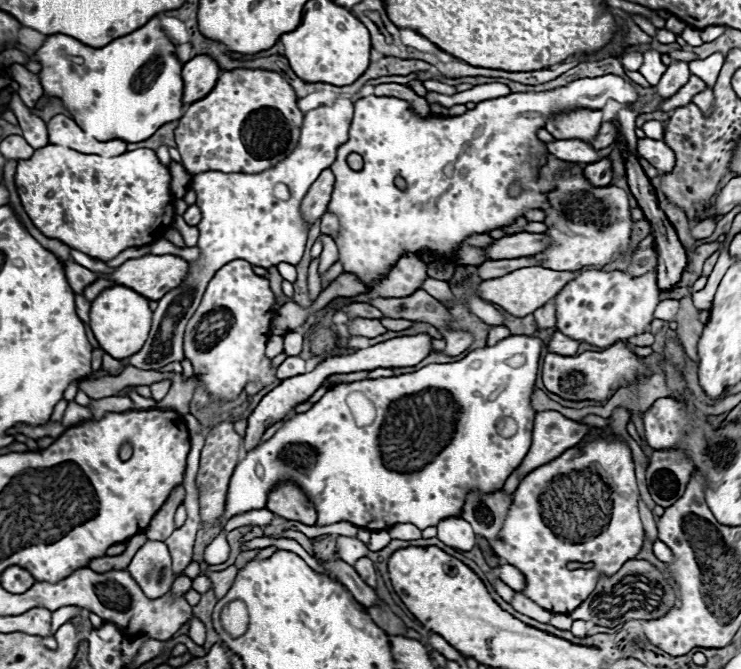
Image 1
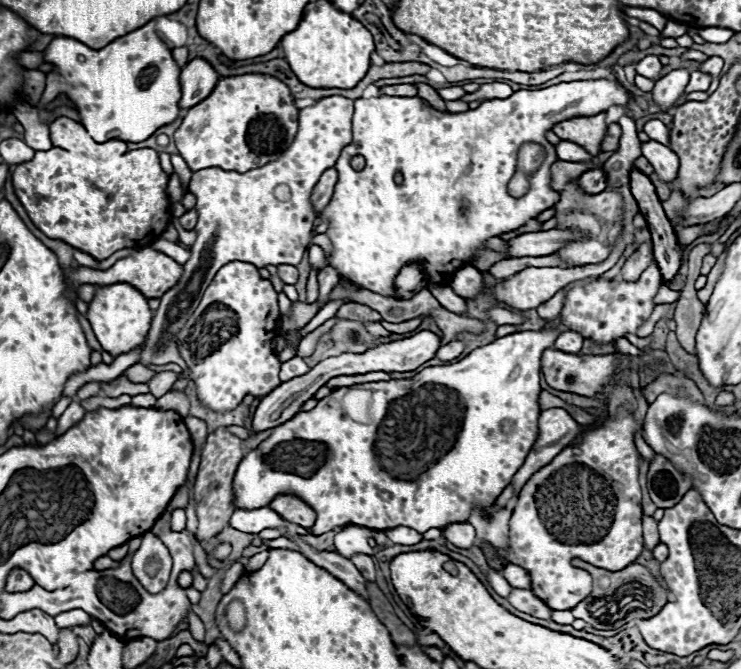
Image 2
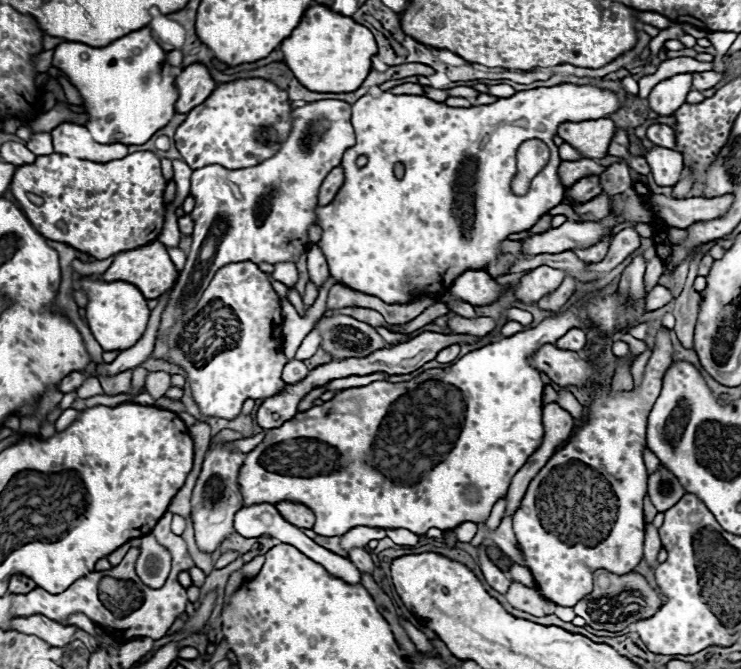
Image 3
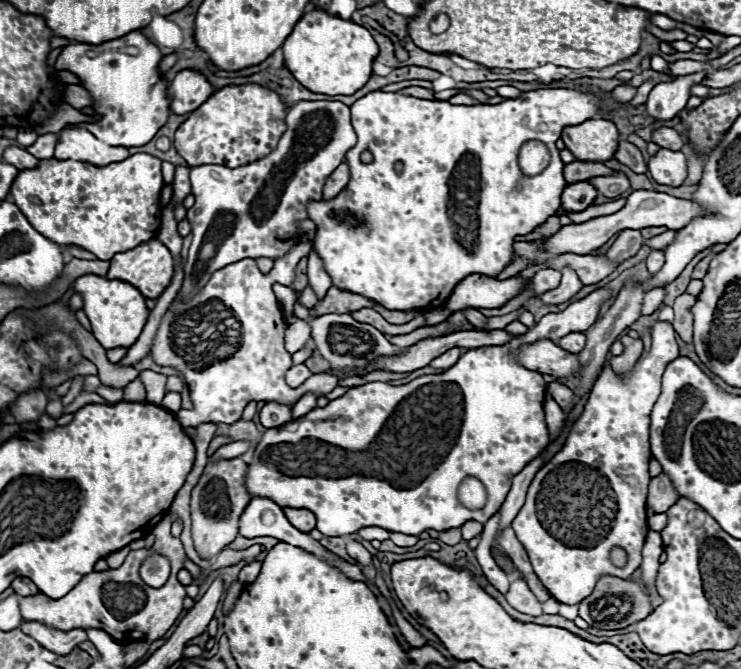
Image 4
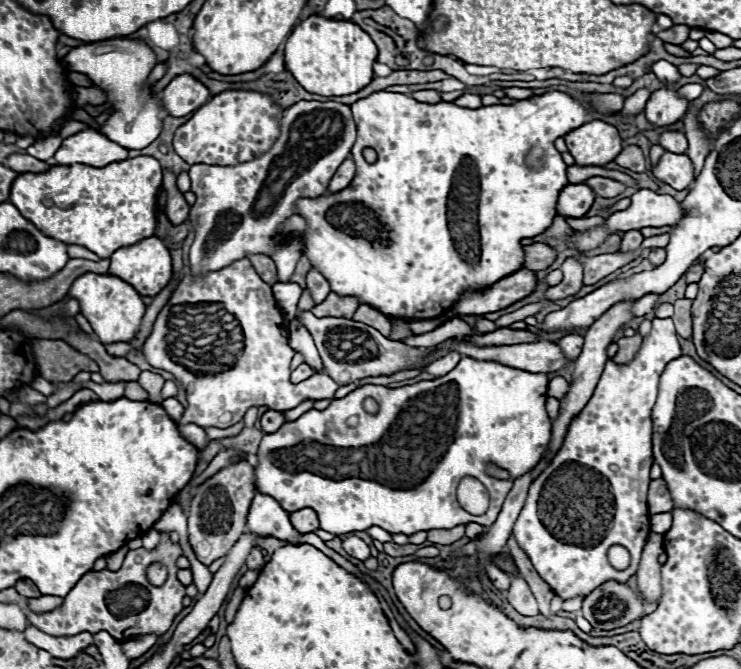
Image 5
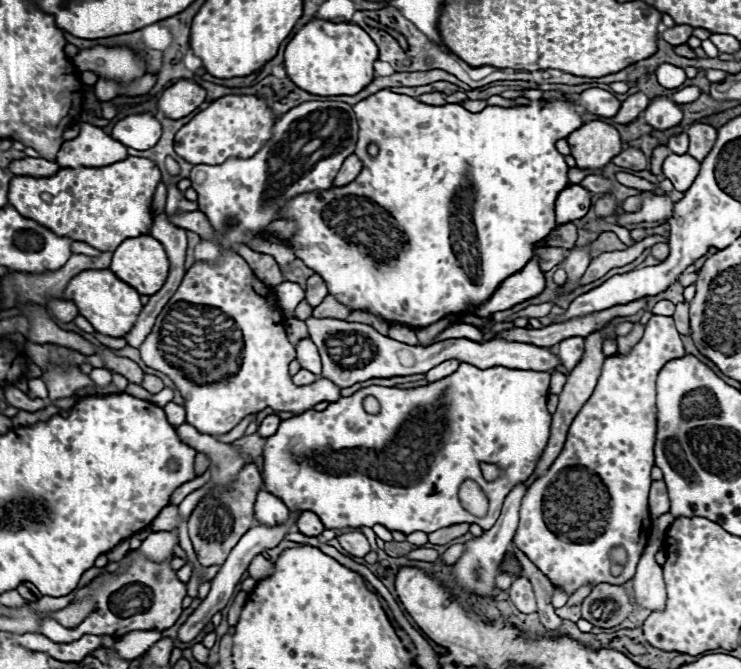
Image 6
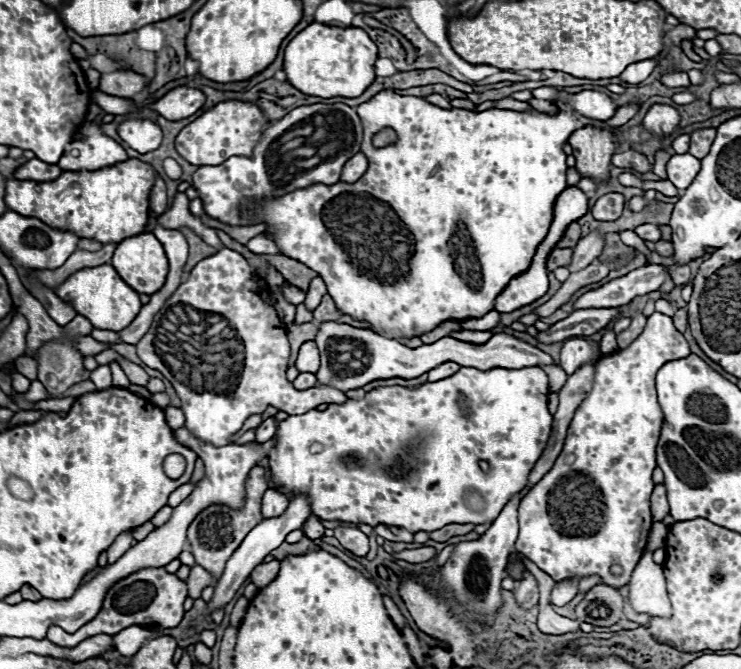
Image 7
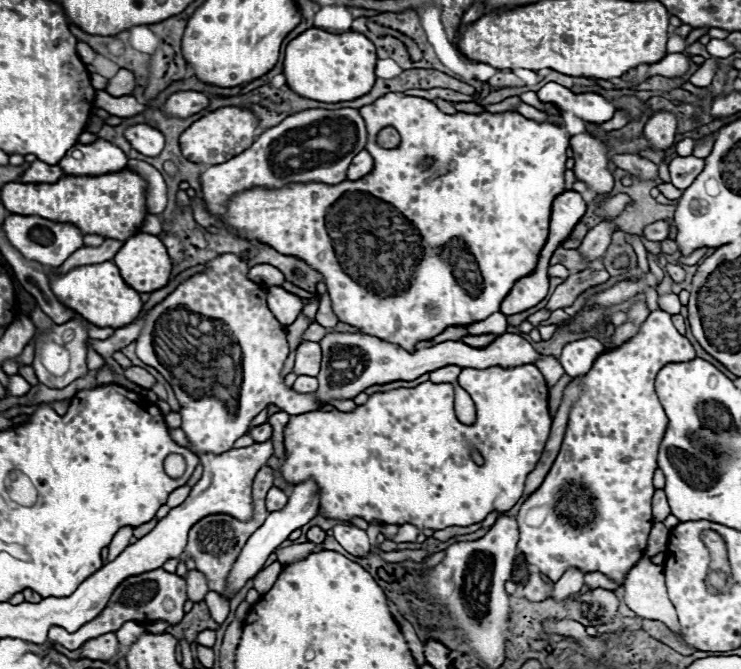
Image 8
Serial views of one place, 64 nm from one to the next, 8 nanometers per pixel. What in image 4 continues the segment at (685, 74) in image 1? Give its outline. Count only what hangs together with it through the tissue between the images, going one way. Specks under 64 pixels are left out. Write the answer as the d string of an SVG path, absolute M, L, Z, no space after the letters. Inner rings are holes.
M702 72L678 76L672 82L656 84L646 102L648 114L656 120L672 120L686 108L686 102L690 96L690 86L698 84L698 82L702 82Z

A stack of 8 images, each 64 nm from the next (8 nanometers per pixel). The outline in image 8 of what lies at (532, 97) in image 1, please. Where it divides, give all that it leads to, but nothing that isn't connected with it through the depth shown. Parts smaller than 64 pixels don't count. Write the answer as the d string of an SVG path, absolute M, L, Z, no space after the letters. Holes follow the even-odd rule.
M384 94L374 104L362 106L360 114L366 120L366 128L368 128L366 150L374 158L374 170L370 174L366 174L360 180L344 180L336 186L324 184L324 182L296 182L294 186L282 186L282 190L270 190L270 188L262 188L262 186L242 190L226 202L226 216L222 218L222 222L226 226L234 228L246 240L260 240L260 242L272 246L274 250L278 250L280 254L302 258L312 268L322 272L328 292L330 292L330 298L332 298L334 314L338 316L340 322L356 326L360 334L370 334L370 336L382 338L384 342L390 342L394 346L402 346L404 350L414 352L418 342L428 342L428 340L436 338L438 334L442 334L450 326L470 326L474 322L486 320L494 312L500 312L502 298L506 298L506 294L512 290L514 282L518 282L524 276L530 276L536 270L538 254L548 238L552 200L564 192L564 170L566 170L564 164L568 160L566 148L568 148L570 136L568 136L566 128L562 128L558 124L552 124L552 122L538 124L534 120L526 120L518 112L504 112L504 114L458 112L458 114L450 116L450 114L440 112L434 102L416 98L416 96L406 96L406 94ZM386 126L396 128L398 134L402 136L400 146L394 150L386 150L376 144L378 132ZM424 156L434 158L434 166L430 170L420 168L420 162ZM380 276L382 276L382 286L392 290L394 294L378 292Z

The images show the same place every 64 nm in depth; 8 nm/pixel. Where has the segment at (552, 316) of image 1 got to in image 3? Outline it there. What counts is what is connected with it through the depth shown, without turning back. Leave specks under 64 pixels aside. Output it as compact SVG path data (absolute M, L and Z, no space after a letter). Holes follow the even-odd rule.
M566 276L564 282L562 282L562 286L560 286L558 290L554 290L554 292L548 294L546 298L540 298L540 300L538 300L538 306L540 306L542 310L560 310L560 306L564 306L566 300L574 294L576 284L578 284L576 278Z

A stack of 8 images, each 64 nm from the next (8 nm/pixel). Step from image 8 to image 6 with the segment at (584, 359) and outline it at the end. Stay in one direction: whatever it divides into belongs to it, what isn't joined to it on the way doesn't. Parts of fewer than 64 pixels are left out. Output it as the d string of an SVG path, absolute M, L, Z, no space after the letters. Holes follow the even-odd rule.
M572 336L572 338L566 338L560 342L560 362L562 366L570 372L580 360L582 360L582 354L584 354L584 338L582 336Z

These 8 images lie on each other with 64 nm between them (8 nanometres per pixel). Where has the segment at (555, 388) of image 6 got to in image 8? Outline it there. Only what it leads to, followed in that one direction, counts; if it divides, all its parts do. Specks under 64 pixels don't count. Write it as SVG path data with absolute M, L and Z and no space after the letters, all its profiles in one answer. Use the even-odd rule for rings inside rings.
M542 356L542 358L538 358L538 362L534 362L534 364L538 366L538 370L542 370L542 376L546 378L548 386L554 386L554 384L560 380L560 376L564 374L562 364L560 364L554 356Z

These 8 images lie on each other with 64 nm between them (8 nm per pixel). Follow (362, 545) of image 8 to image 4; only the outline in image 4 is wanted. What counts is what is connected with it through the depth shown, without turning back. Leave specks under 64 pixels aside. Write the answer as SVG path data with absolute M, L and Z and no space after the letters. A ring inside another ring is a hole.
M358 540L348 542L348 544L346 544L346 550L348 550L348 554L350 554L356 562L360 562L362 566L368 566L368 564L372 562L372 554L370 554Z

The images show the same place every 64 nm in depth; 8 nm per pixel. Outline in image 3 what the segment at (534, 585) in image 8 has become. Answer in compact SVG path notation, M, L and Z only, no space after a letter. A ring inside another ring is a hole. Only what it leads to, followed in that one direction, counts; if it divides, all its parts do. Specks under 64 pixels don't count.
M520 582L510 584L510 590L506 592L506 600L522 612L528 612L534 616L544 616L544 598L536 590L526 588Z

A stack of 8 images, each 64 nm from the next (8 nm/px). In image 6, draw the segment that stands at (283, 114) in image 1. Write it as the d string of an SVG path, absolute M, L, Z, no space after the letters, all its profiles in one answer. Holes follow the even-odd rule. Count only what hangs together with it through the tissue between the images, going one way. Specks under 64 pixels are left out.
M224 96L212 102L182 126L174 138L174 150L190 164L222 164L228 158L252 158L272 136L276 118L256 96Z

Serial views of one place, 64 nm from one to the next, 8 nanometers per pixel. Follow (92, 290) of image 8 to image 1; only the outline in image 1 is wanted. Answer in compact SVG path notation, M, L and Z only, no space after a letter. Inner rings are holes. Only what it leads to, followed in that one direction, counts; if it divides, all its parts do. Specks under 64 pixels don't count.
M122 284L102 290L92 300L90 328L96 336L96 340L100 342L100 348L106 354L110 354L116 360L130 358L144 346L148 332L150 332L150 324L152 324L152 310L148 306L148 302L150 302L148 298L144 298L142 294L130 290L128 286L122 286Z

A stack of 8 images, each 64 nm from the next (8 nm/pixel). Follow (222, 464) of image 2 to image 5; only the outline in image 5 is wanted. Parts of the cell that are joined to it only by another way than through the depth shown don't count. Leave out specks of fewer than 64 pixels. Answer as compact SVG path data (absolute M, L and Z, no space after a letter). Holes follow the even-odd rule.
M246 460L222 468L218 474L214 474L202 486L196 488L196 496L192 498L188 510L188 532L190 544L202 564L210 566L214 560L226 556L234 546L234 542L244 534L246 514L250 510L254 494L256 494L256 474Z

